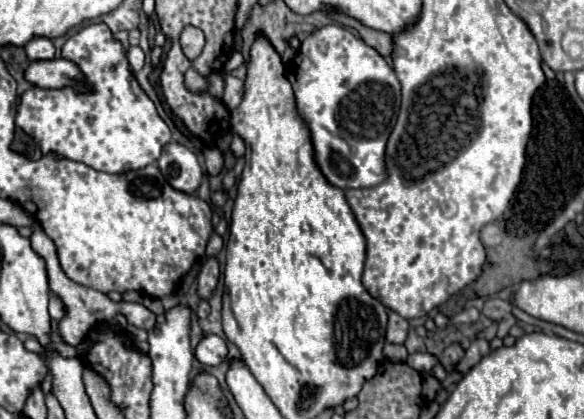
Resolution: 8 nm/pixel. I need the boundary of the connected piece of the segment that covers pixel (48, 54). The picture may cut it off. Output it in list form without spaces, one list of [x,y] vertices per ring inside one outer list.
[[[34,37],[26,45],[26,53],[32,61],[50,61],[50,59],[54,59],[54,45],[46,37]]]

